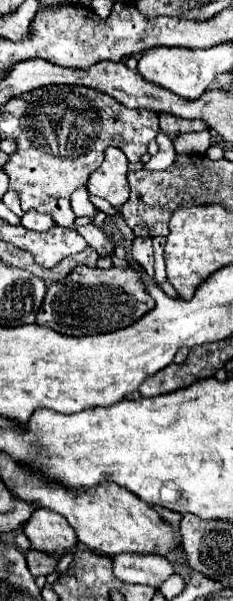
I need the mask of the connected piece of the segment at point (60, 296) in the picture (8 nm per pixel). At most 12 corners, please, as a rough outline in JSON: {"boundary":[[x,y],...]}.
{"boundary":[[77,265],[47,289],[37,325],[73,337],[151,309],[137,269]]}

